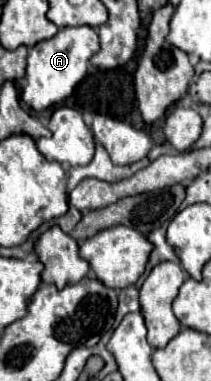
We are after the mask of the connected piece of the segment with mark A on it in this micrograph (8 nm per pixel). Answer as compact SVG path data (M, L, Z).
M92 26L60 28L54 38L38 42L28 54L26 86L22 88L22 100L32 110L46 110L50 106L58 106L84 80L84 76L88 72L88 60L98 50L100 50L98 34Z

